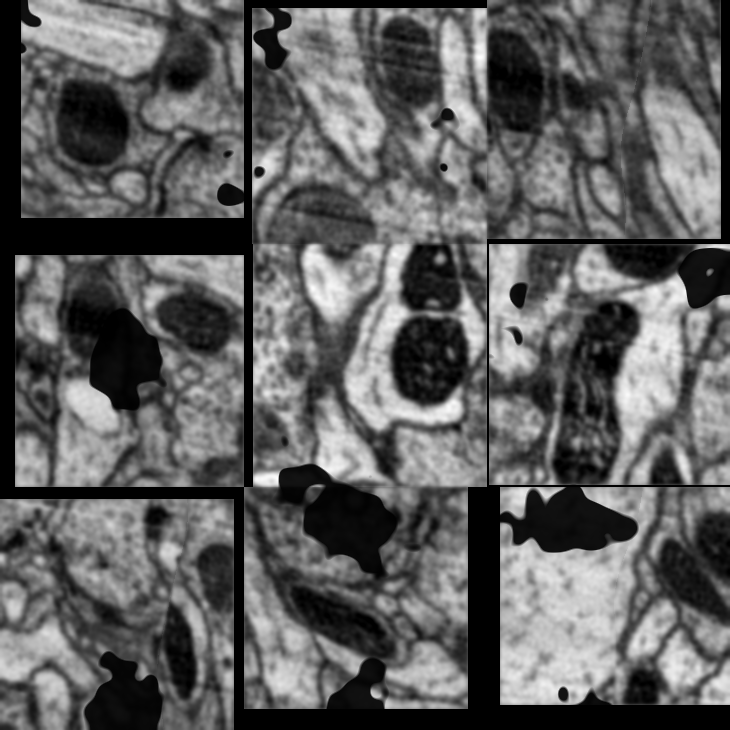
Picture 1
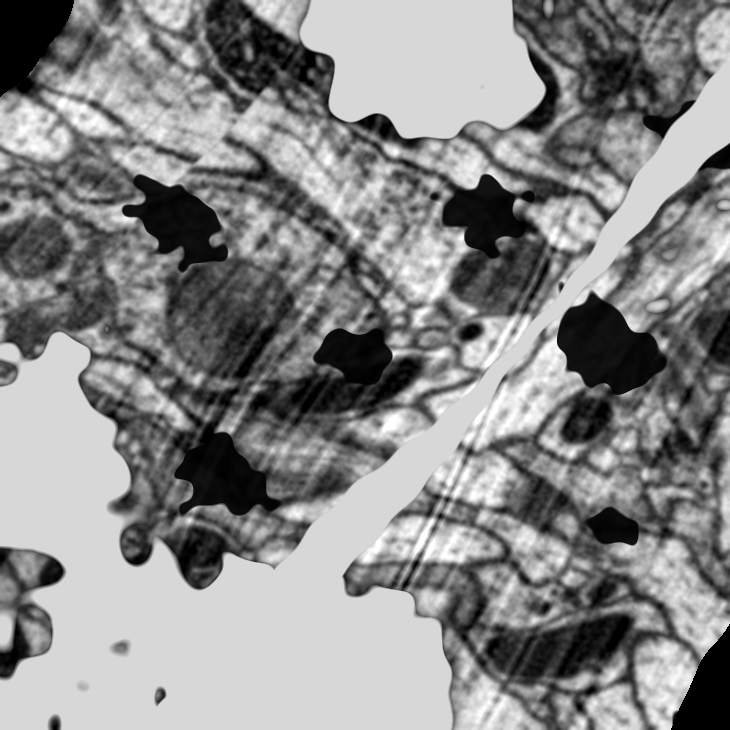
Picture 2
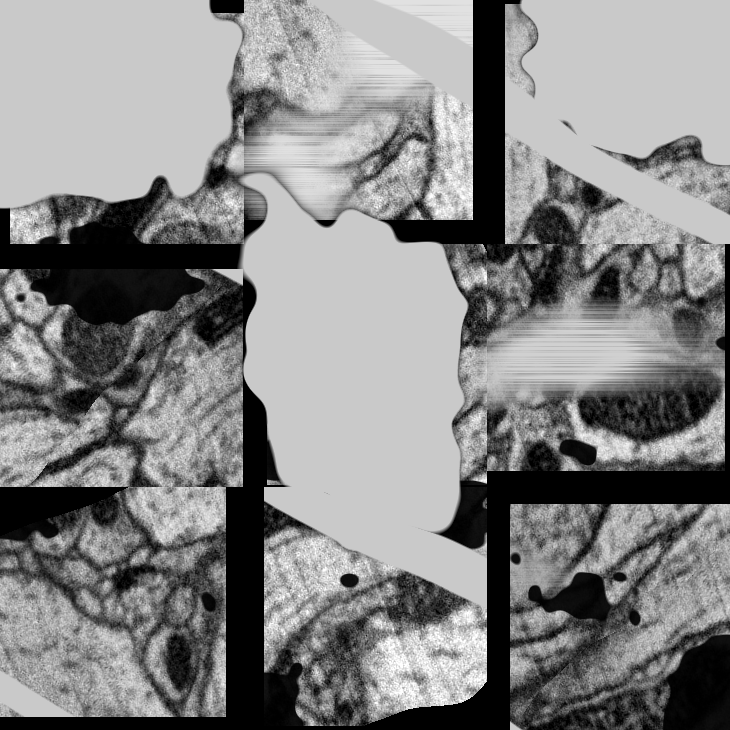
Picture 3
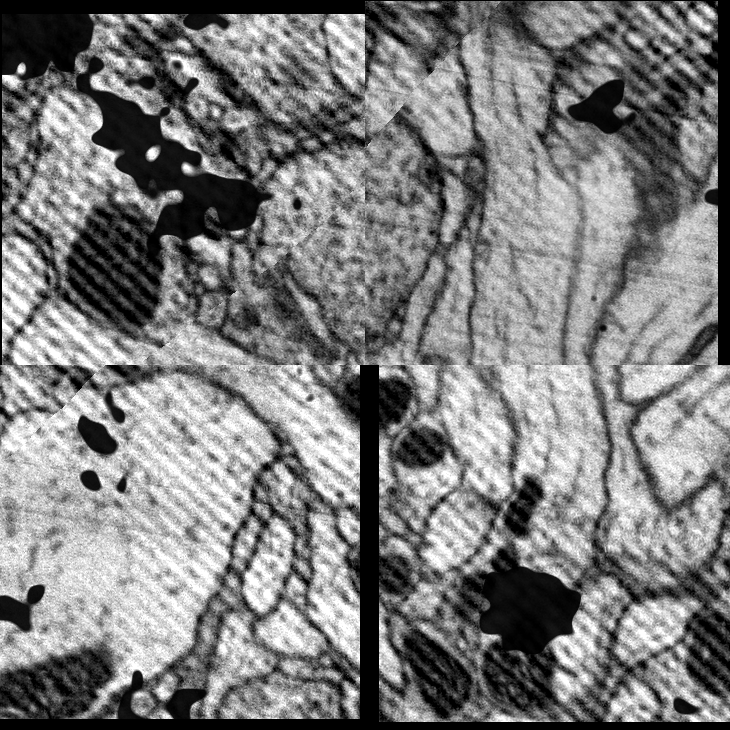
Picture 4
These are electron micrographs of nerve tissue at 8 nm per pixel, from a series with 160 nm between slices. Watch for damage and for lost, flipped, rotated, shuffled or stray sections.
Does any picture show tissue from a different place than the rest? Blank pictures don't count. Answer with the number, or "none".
none

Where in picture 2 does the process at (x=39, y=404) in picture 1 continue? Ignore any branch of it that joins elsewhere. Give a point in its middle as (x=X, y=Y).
(x=604, y=590)

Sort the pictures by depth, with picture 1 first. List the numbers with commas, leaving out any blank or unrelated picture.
1, 2, 3, 4

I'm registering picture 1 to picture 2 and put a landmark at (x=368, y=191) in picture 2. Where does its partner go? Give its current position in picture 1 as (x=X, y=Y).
(x=263, y=282)

